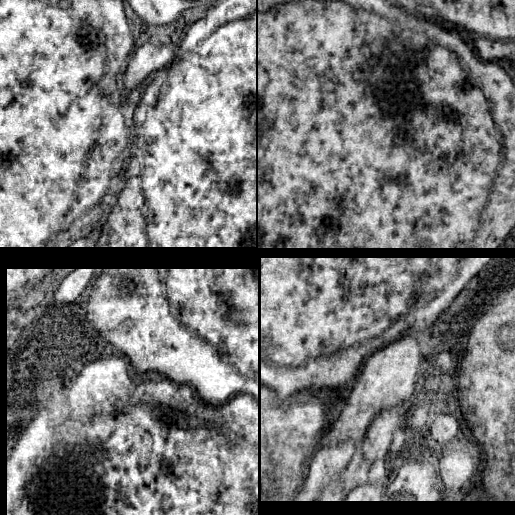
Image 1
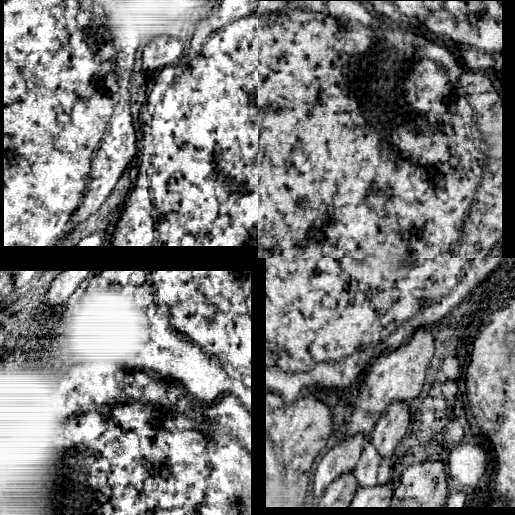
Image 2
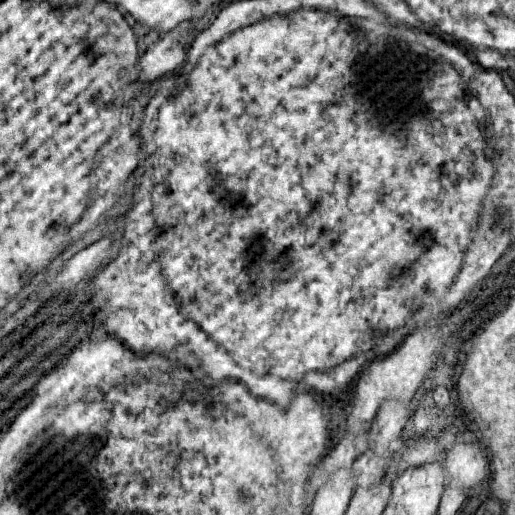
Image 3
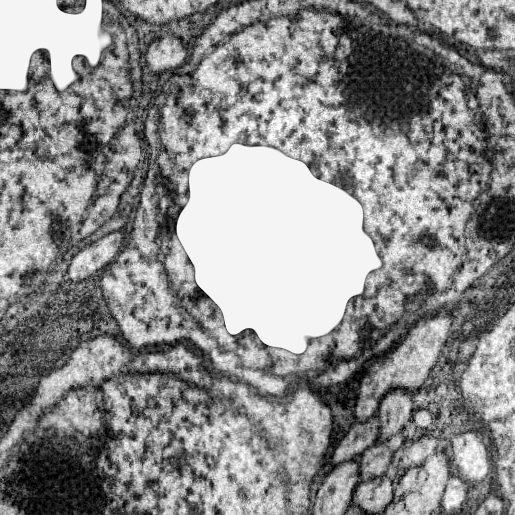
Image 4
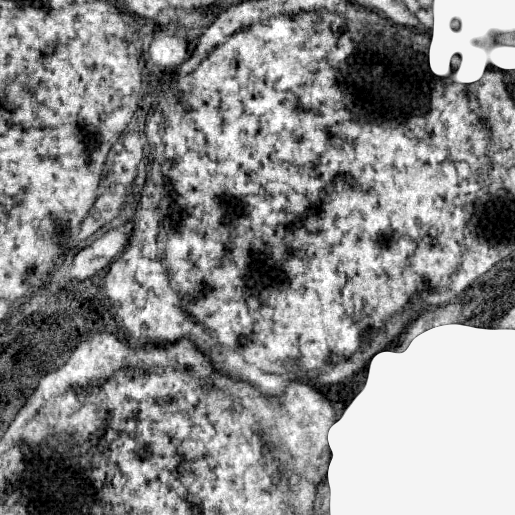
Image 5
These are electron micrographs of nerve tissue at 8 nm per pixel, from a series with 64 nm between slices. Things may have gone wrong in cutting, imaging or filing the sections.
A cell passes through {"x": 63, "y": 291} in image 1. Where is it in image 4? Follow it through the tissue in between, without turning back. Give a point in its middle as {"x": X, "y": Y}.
{"x": 97, "y": 256}

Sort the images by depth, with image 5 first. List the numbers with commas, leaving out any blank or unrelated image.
5, 4, 3, 2, 1

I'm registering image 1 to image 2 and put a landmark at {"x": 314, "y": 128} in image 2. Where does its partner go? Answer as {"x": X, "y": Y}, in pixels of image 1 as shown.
{"x": 328, "y": 118}

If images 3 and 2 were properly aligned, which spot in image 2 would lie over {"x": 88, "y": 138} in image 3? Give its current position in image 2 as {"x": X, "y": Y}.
{"x": 91, "y": 126}

